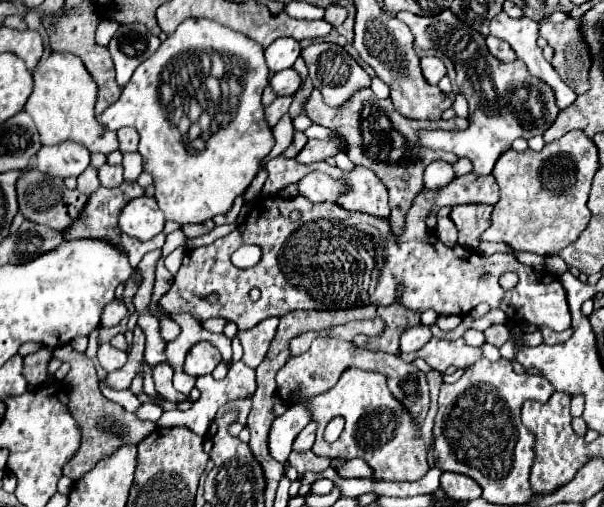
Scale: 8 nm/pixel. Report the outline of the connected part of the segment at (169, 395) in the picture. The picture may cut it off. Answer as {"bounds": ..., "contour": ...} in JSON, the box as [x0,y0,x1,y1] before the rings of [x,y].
{"bounds":[151,363,187,403],"contour":[[[161,363],[161,365],[153,367],[151,373],[153,373],[153,379],[155,379],[155,389],[157,389],[157,393],[161,397],[165,397],[171,403],[181,403],[181,401],[187,399],[183,393],[179,393],[179,391],[173,389],[173,369],[169,365]]]}

